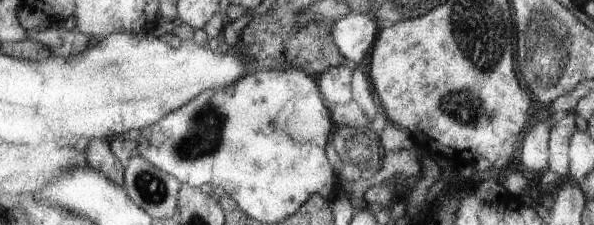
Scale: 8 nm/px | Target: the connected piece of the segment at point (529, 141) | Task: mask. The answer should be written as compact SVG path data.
M553 118L545 122L535 122L527 133L521 149L522 164L529 171L547 171L550 151L550 129Z

